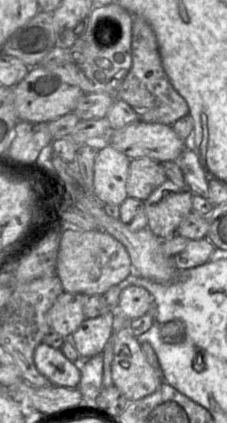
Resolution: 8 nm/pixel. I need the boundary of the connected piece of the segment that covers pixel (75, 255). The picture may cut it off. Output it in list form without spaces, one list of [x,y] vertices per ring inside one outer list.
[[[101,229],[61,230],[55,274],[60,279],[64,292],[86,296],[104,295],[132,272],[132,263],[126,248],[109,233]]]

